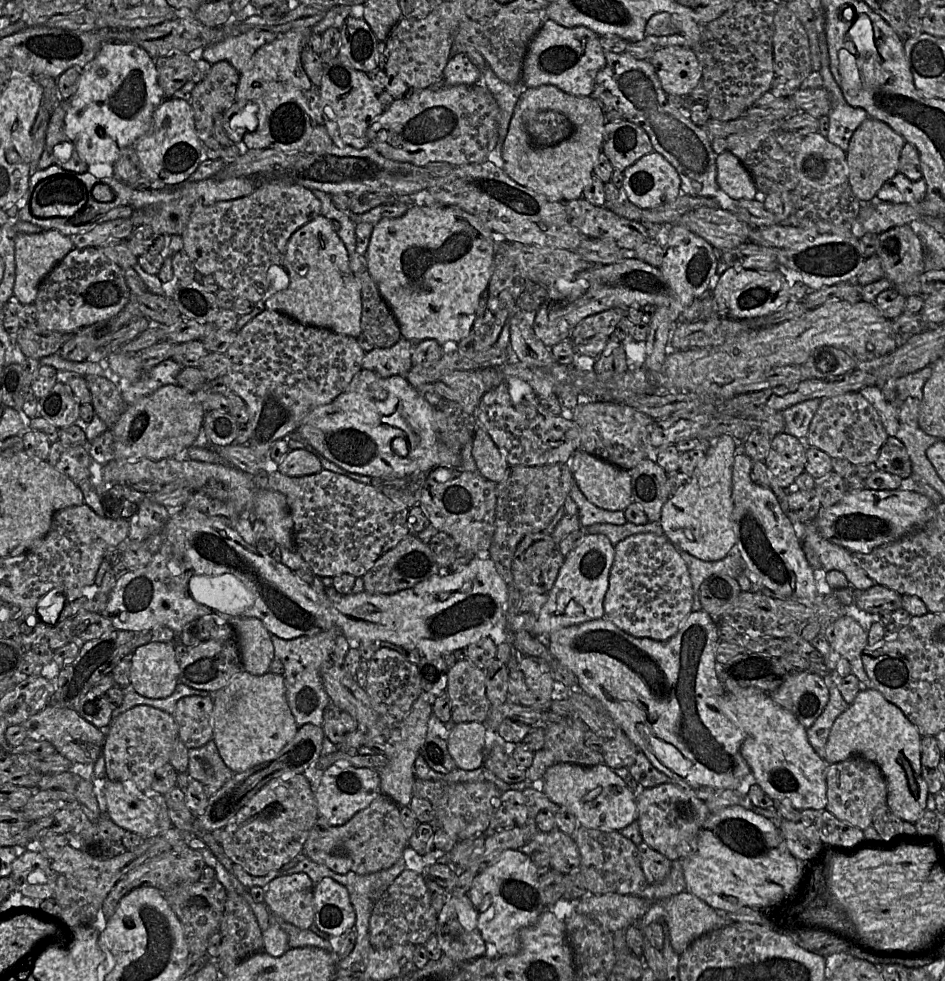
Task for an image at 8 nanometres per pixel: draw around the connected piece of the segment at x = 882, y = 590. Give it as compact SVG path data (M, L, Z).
M879 584L857 590L855 605L868 613L893 612L902 607L902 595Z

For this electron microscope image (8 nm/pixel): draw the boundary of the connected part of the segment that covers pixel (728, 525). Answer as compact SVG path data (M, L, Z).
M723 434L707 446L705 458L685 485L668 498L658 521L664 535L678 549L703 561L723 559L735 545L732 521L732 465L742 442Z

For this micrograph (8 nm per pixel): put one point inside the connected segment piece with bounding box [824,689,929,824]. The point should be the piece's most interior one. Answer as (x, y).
(871, 727)

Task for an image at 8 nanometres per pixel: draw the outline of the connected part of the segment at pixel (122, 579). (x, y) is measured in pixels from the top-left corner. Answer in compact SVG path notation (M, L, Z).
M164 541L146 567L128 571L117 578L101 614L112 622L115 630L135 633L151 631L157 626L167 626L177 635L192 619L204 615L214 617L219 625L220 615L192 597L189 590L191 577L192 571L186 569L185 565L173 555L171 544Z

